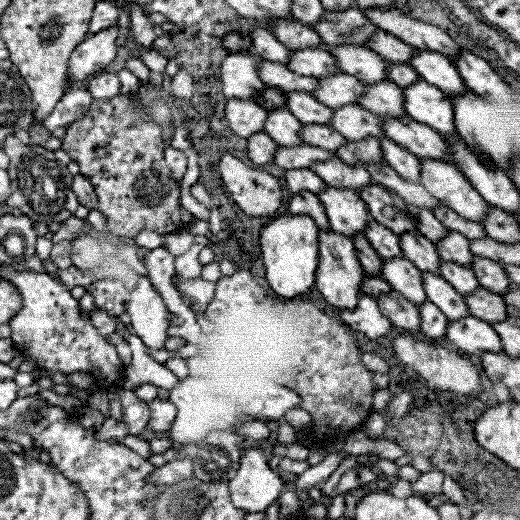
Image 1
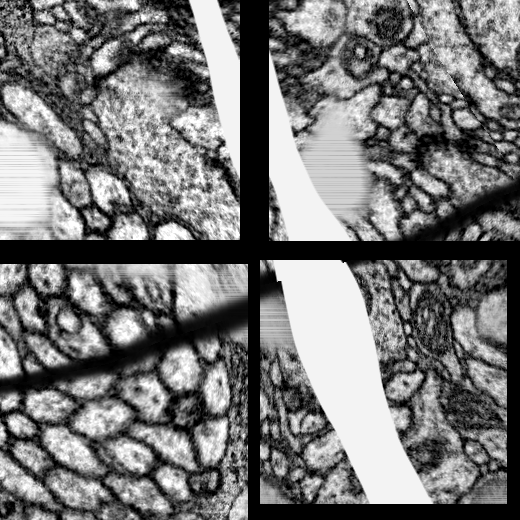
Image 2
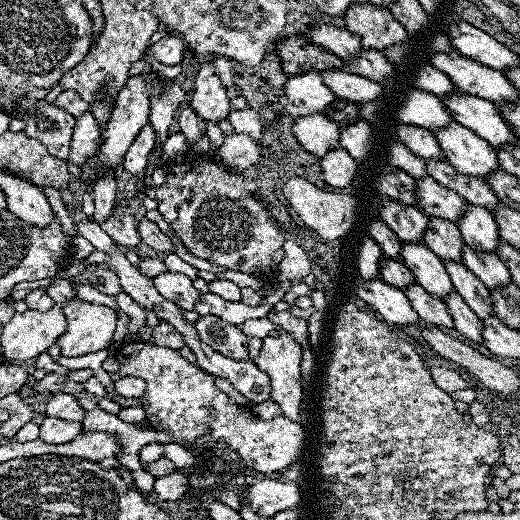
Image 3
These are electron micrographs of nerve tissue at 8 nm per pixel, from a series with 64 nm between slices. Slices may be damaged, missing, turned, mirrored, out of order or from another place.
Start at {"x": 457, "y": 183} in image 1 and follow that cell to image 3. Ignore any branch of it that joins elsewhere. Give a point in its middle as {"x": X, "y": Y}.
{"x": 472, "y": 156}

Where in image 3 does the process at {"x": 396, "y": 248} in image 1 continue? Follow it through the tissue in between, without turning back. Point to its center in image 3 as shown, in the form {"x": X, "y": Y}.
{"x": 408, "y": 223}

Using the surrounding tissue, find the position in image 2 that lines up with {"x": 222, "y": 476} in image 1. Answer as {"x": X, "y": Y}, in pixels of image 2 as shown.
{"x": 352, "y": 41}

